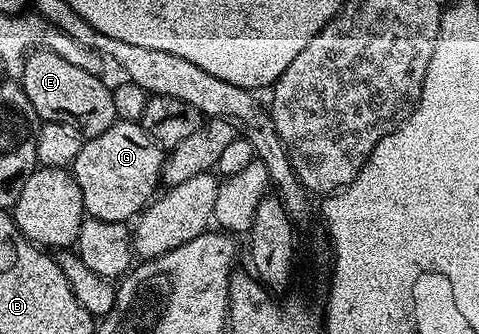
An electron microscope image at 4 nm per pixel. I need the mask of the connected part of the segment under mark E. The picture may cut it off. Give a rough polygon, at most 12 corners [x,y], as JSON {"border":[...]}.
{"border":[[55,53],[19,82],[42,121],[92,137],[118,122],[110,84]]}

